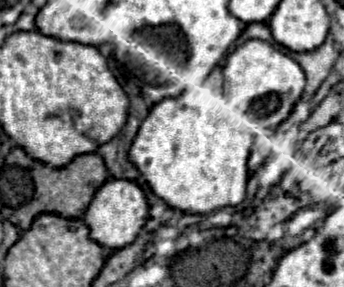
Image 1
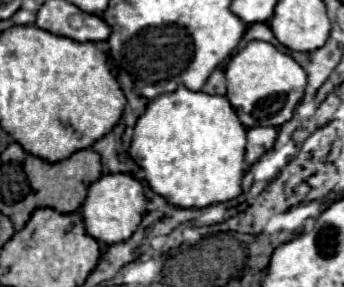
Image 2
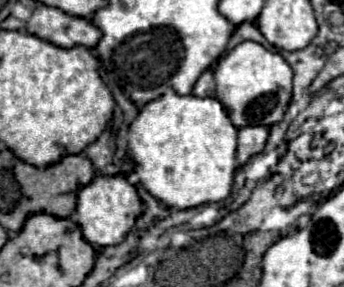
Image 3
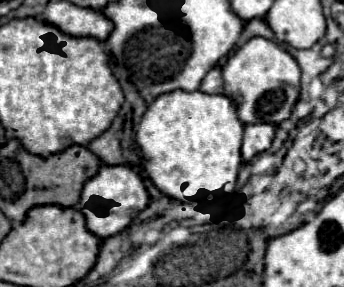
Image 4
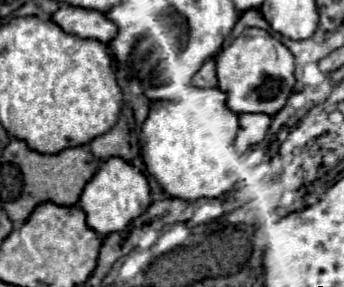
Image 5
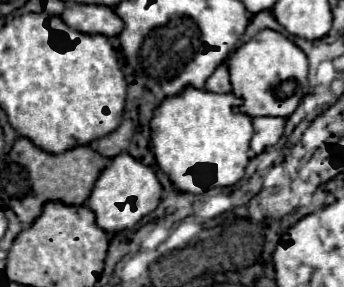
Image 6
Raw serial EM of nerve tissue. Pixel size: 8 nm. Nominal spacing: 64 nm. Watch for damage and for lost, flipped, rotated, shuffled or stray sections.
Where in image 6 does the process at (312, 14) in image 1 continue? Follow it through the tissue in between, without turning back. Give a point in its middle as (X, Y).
(304, 10)

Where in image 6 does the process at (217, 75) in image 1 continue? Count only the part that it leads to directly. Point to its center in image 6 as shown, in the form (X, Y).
(220, 83)

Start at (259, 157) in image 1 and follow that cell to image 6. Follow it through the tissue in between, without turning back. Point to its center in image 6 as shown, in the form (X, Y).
(266, 131)

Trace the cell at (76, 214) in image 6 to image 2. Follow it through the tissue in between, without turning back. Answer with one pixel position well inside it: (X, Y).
(53, 255)

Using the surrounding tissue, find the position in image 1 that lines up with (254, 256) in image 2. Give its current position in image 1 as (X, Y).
(257, 258)

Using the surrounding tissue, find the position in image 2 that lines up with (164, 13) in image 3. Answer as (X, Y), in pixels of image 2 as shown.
(175, 9)

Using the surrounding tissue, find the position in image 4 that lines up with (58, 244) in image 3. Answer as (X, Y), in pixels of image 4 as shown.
(63, 237)

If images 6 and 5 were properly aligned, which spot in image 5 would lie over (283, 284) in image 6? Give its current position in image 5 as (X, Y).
(270, 285)

